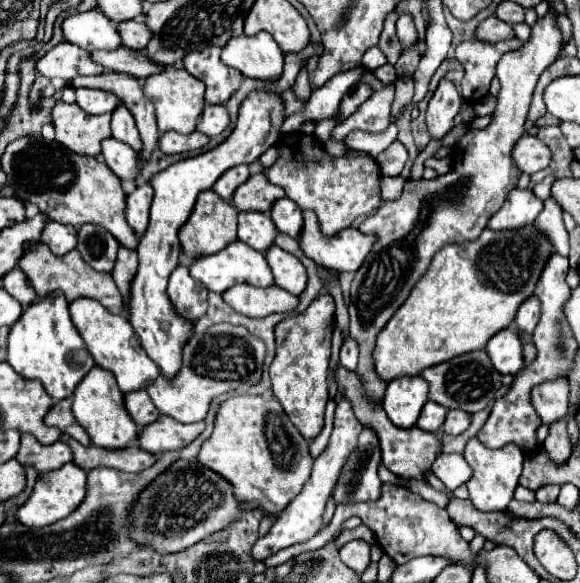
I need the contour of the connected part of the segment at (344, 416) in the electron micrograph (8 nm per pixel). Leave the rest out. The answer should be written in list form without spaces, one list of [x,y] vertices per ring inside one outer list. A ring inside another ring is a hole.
[[[341,399],[337,403],[337,409],[335,409],[335,427],[333,427],[333,433],[331,433],[331,439],[329,439],[327,449],[315,459],[313,473],[311,473],[309,481],[305,483],[303,491],[293,499],[293,503],[289,503],[289,507],[285,507],[285,511],[281,511],[279,519],[273,523],[271,531],[265,537],[259,537],[257,543],[253,545],[253,559],[255,561],[267,559],[269,555],[273,555],[279,549],[285,549],[289,545],[303,543],[303,541],[311,539],[321,529],[321,525],[323,525],[323,513],[325,513],[325,503],[331,497],[333,487],[337,485],[341,467],[345,465],[345,459],[349,459],[349,455],[355,451],[357,439],[359,439],[361,431],[363,431],[363,427],[357,421],[357,417],[353,415],[353,409],[351,409],[349,401],[347,399]]]

